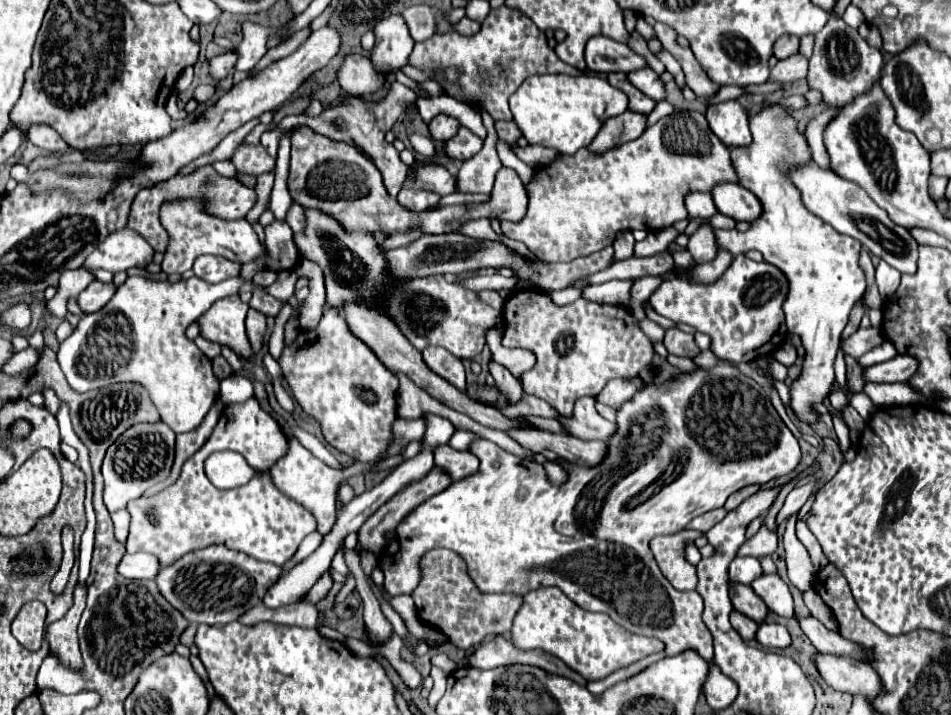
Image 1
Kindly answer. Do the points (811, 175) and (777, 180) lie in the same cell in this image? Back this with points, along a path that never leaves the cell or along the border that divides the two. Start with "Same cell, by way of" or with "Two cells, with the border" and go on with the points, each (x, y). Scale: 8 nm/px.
Two cells, with the border (813, 162), (801, 168), (794, 168), (790, 172), (790, 180), (798, 186), (805, 207), (817, 215), (817, 217), (824, 219), (831, 226)

